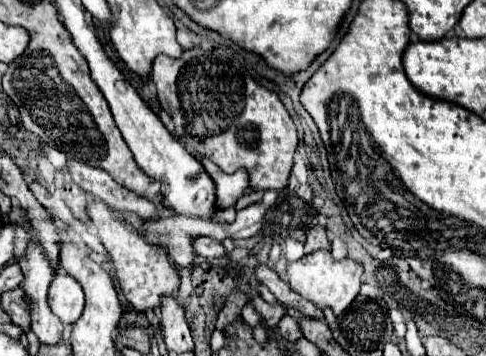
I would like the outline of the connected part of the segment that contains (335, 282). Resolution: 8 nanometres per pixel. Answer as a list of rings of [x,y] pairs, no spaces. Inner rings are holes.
[[[317,250],[307,256],[303,256],[297,262],[291,262],[287,266],[289,274],[289,284],[295,292],[299,292],[305,300],[317,304],[319,308],[331,308],[335,314],[341,314],[359,294],[361,288],[361,276],[363,276],[363,266],[351,258],[335,260],[329,250]]]

